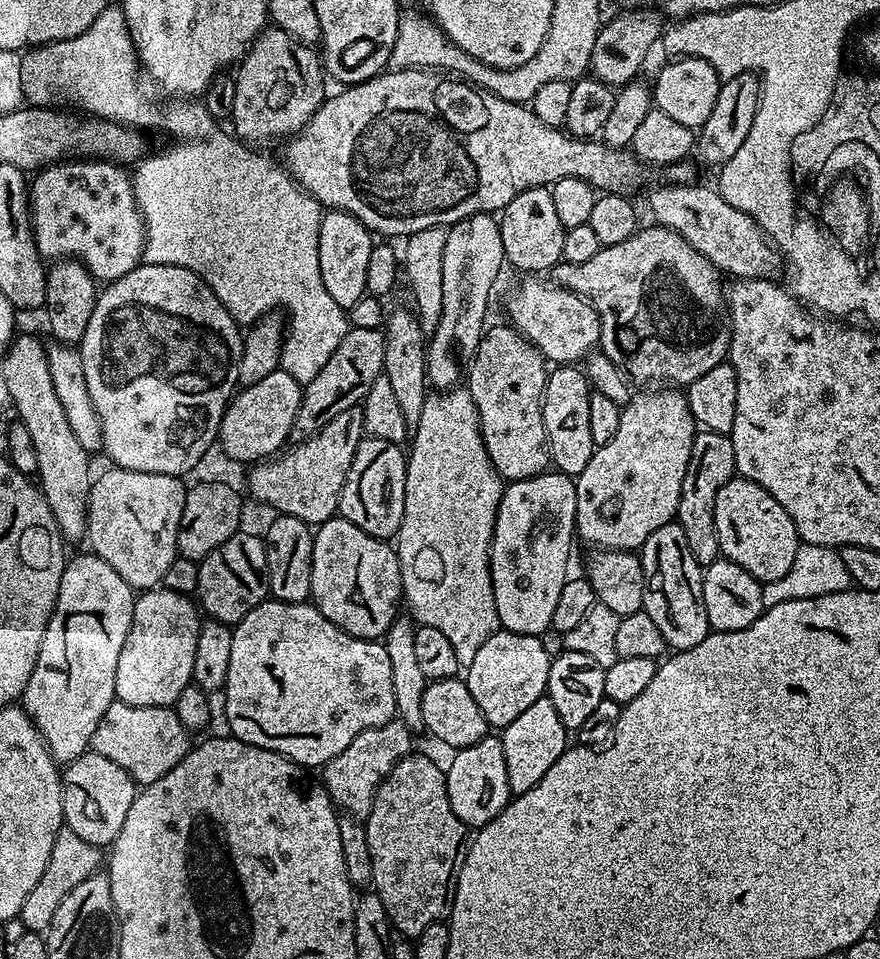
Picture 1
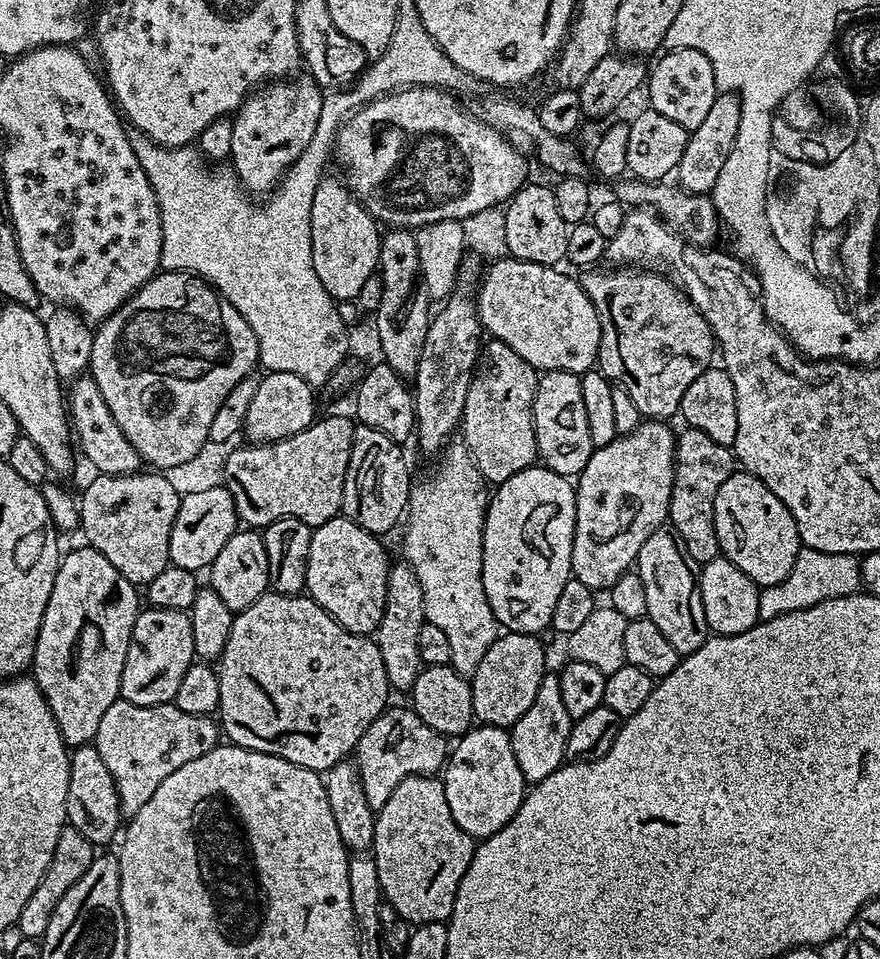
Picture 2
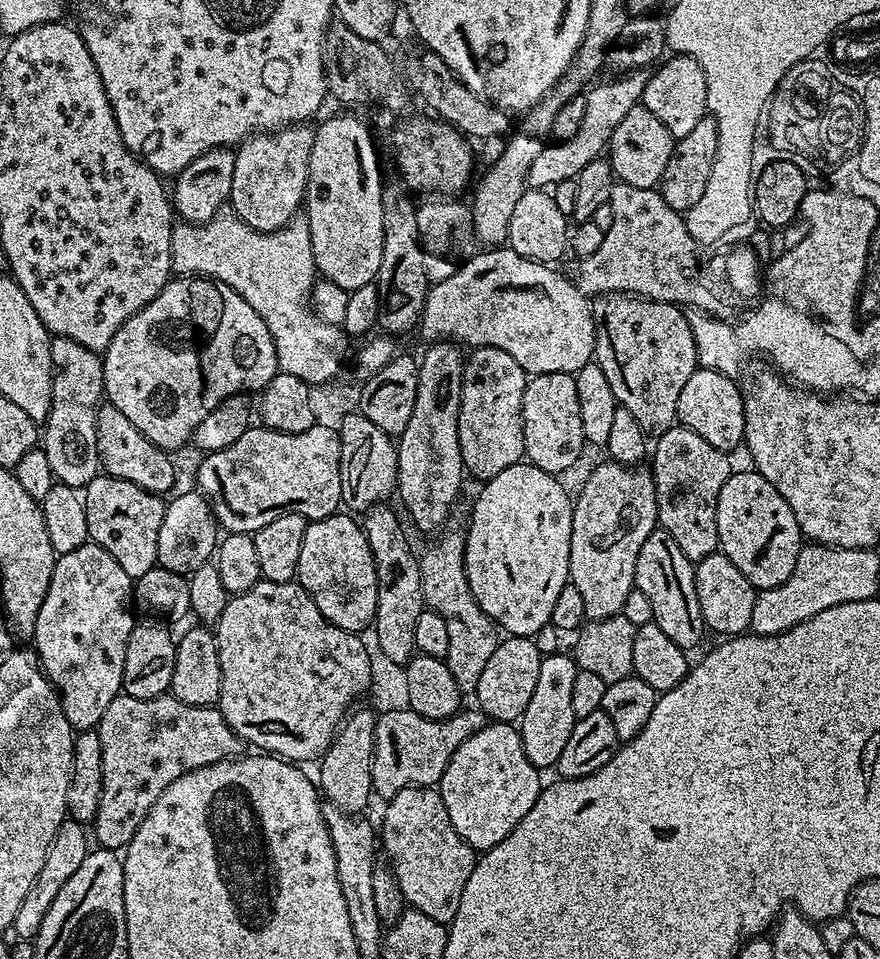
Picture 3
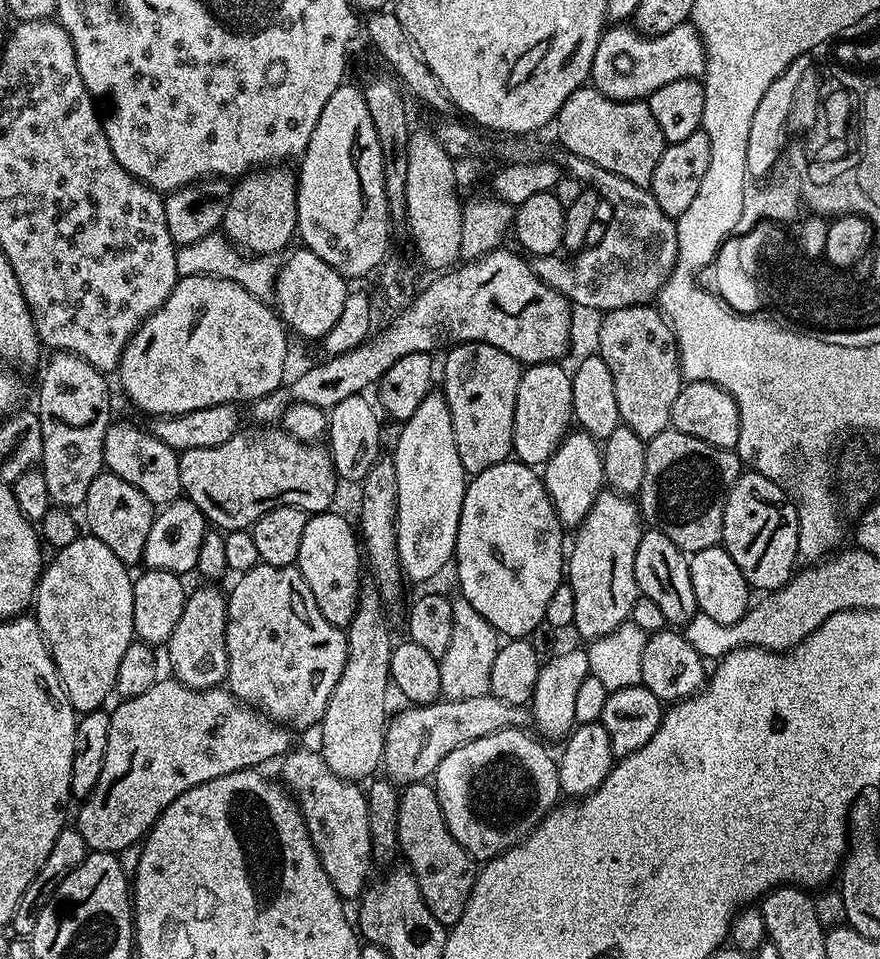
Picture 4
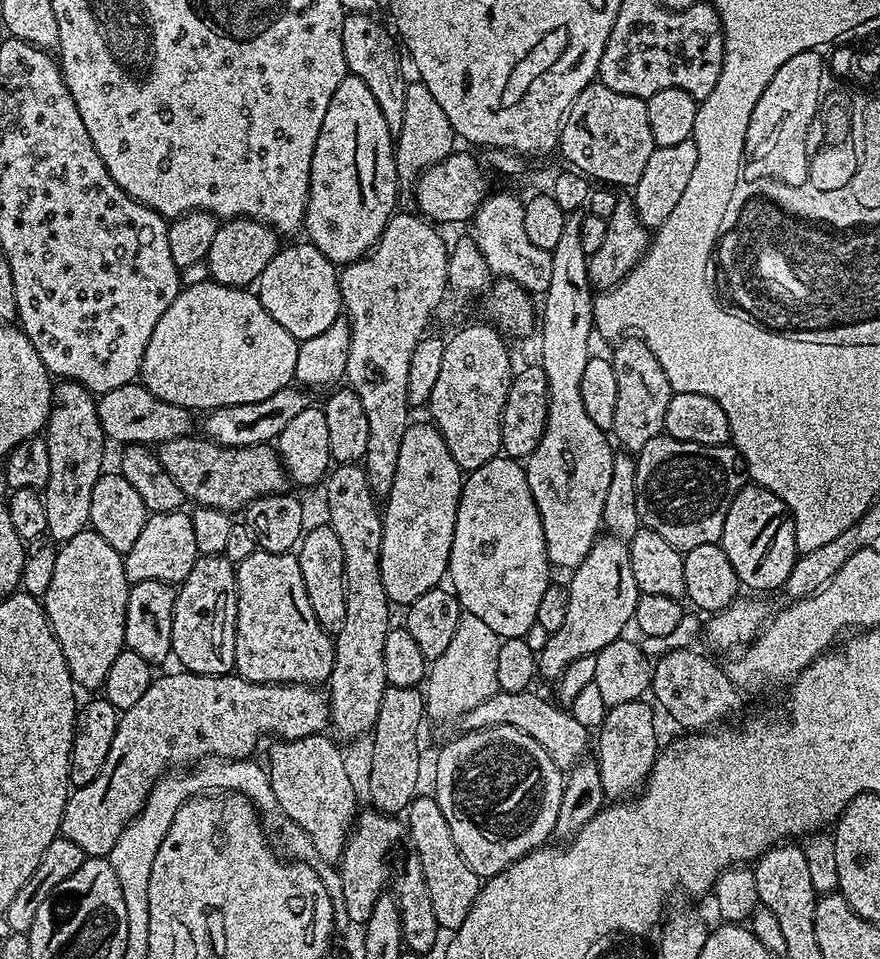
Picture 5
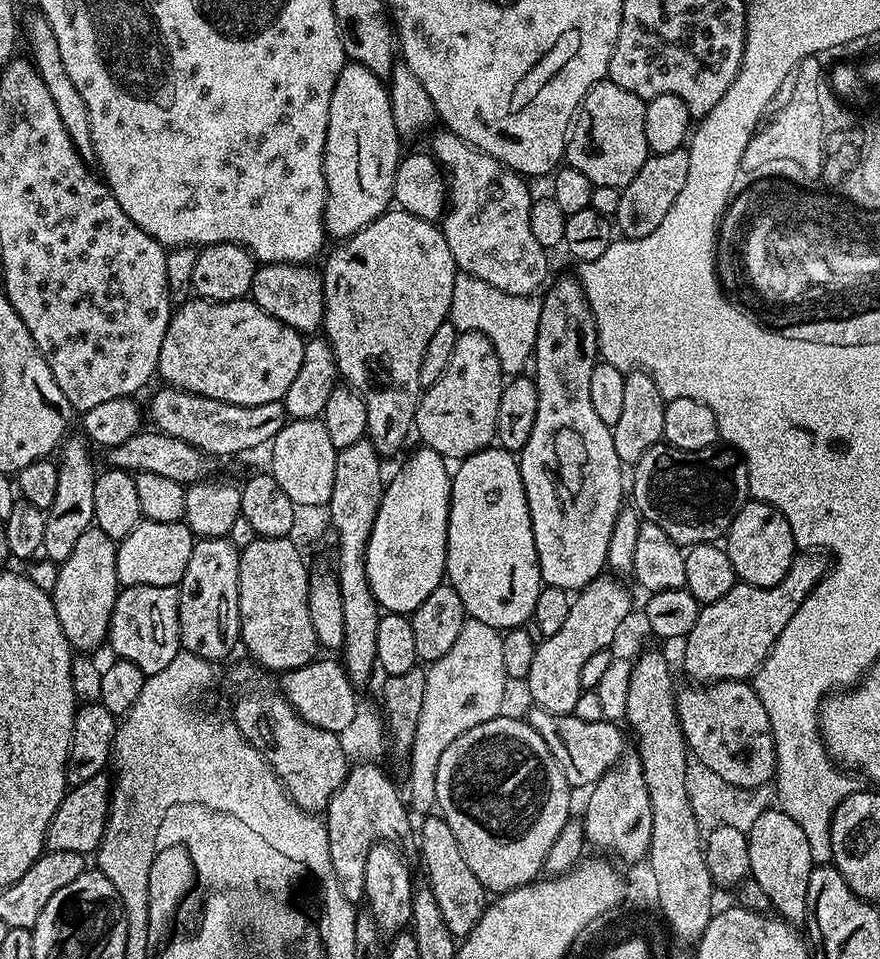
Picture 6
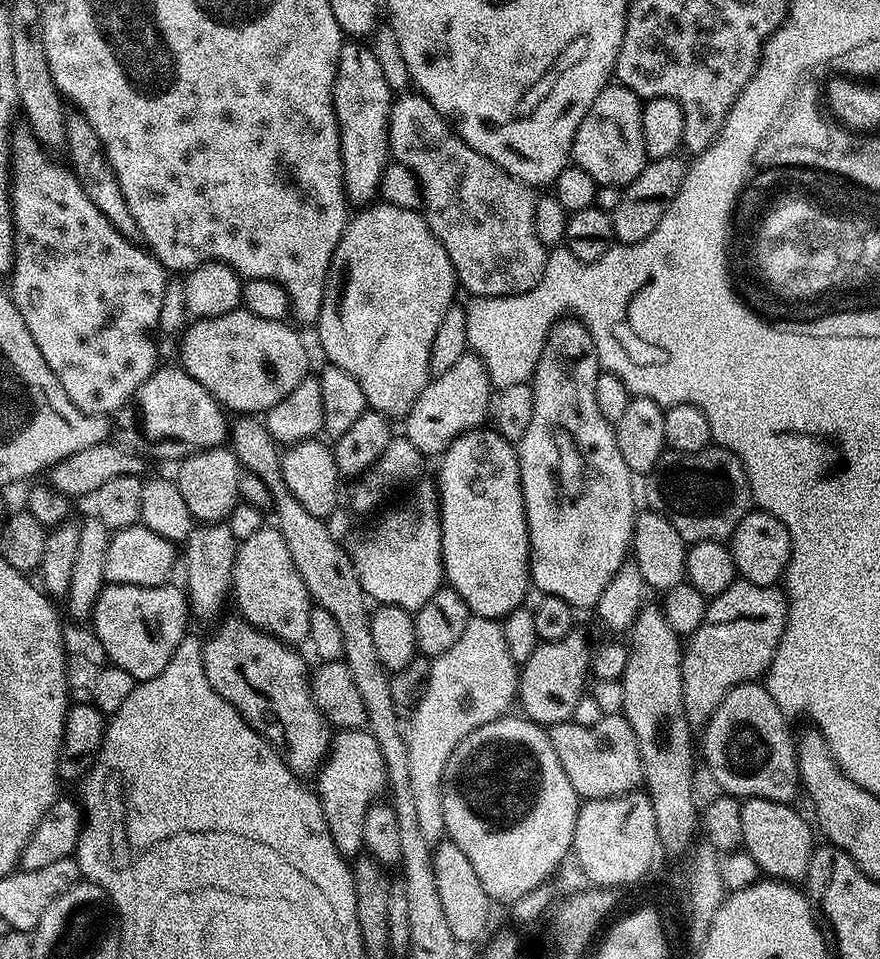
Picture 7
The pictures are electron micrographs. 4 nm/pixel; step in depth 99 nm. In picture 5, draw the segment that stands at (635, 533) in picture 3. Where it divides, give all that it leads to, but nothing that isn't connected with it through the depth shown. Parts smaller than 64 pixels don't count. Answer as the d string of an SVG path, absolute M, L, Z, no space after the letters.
M615 534L601 535L594 542L590 554L582 560L580 565L571 573L572 581L567 581L566 587L570 594L570 606L566 610L566 622L558 626L556 632L547 637L548 640L538 652L538 672L541 677L545 676L549 682L559 680L561 674L574 662L574 658L586 658L596 656L604 647L625 635L624 627L633 623L632 615L636 609L636 603L640 597L640 588L634 578L634 566L630 566L630 554L628 545Z

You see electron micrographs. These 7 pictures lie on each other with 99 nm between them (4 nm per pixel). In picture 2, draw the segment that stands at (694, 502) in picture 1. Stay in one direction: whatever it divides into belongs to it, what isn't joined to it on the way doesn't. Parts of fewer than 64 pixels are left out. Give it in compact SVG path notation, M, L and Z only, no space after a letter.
M685 427L683 431L676 437L674 482L668 520L678 538L682 538L692 561L702 566L721 555L718 530L714 526L714 498L718 498L718 486L722 486L722 482L732 476L738 461L729 445L714 442L714 438L702 434L702 430Z

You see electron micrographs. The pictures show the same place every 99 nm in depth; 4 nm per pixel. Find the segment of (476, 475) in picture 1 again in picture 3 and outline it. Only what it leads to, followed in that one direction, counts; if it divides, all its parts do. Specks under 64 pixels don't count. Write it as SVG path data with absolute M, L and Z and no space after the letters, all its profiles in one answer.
M441 531L435 537L437 540L420 556L422 590L425 605L431 611L442 614L446 627L448 627L450 650L446 663L450 674L454 674L454 682L458 682L461 693L472 694L475 693L478 678L486 662L490 662L490 654L494 654L496 649L498 628L482 610L482 606L478 606L468 585L464 569L464 532L448 531Z

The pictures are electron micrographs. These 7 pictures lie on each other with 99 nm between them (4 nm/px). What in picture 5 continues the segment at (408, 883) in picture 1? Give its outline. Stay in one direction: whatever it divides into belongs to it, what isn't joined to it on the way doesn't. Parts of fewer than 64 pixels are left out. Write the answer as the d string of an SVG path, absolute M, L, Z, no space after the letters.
M417 795L406 809L406 823L414 850L418 850L418 862L422 862L422 878L426 878L426 890L430 890L434 918L445 933L455 934L462 922L466 922L466 914L470 914L474 898L478 898L481 877L476 876L470 866L466 866L458 846L454 846L454 834L450 834L446 814L442 814L442 806L438 806L435 795Z

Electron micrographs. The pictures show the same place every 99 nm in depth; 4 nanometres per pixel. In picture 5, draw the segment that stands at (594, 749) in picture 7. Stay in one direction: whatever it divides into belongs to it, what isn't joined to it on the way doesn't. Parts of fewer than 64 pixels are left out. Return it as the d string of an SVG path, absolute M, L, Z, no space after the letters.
M536 690L526 692L497 691L486 702L480 702L462 717L463 727L469 732L477 732L483 728L494 726L514 726L514 730L522 730L522 734L530 734L546 754L561 770L570 770L579 764L590 752L590 729L582 726L567 707L553 702L551 699L543 700Z

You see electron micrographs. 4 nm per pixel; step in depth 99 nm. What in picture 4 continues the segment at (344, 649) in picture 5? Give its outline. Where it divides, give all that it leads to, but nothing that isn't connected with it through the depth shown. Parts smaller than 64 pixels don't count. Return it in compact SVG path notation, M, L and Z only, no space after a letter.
M365 583L356 598L354 618L346 629L346 666L342 670L342 678L338 678L338 686L334 686L334 694L330 694L330 702L318 725L320 757L324 759L326 766L330 766L330 770L334 770L334 774L338 774L338 778L343 780L367 781L377 775L384 762L384 739L390 719L390 658L394 647L394 639L392 640L391 634L388 633L384 608L385 601L380 599L376 585Z

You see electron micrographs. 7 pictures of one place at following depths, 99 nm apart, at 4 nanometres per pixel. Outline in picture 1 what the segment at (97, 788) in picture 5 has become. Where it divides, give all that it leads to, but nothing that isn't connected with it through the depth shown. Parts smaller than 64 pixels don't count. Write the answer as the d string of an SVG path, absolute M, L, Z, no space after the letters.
M115 699L102 714L102 722L98 722L98 730L94 730L91 751L102 754L102 758L110 758L110 762L118 762L126 774L143 786L158 782L190 751L190 733L188 728L178 722L175 707L155 708L154 706L130 706Z

